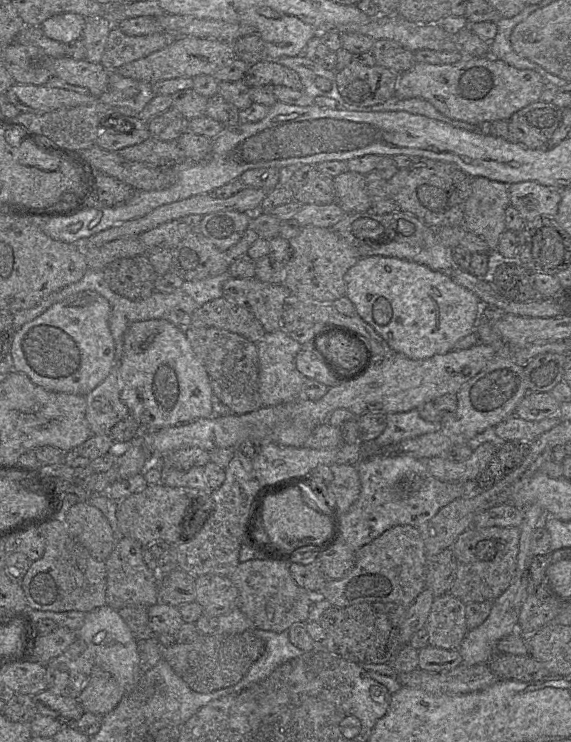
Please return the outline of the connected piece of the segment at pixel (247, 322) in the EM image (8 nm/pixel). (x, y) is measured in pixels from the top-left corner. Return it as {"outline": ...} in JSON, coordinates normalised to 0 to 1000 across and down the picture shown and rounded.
{"outline":[[[392,400],[347,412],[331,429],[329,441],[375,441],[417,450],[443,462],[466,450],[440,420]]]}

